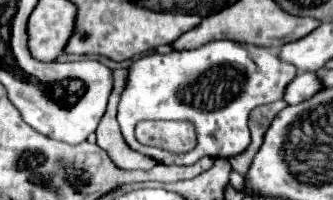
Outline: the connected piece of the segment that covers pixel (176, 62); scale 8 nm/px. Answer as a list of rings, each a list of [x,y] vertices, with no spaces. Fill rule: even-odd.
[[[214,40],[214,42],[208,42],[208,44],[194,48],[194,50],[170,52],[170,54],[148,54],[148,56],[134,60],[128,66],[128,78],[126,78],[124,92],[120,96],[116,118],[118,118],[118,124],[120,124],[120,130],[122,130],[126,144],[136,152],[142,152],[142,154],[154,158],[156,162],[190,166],[190,164],[198,162],[202,156],[212,156],[212,158],[226,156],[226,158],[230,158],[230,156],[240,154],[242,150],[246,150],[246,146],[250,144],[250,132],[248,132],[250,110],[256,106],[262,106],[262,104],[282,100],[284,88],[292,82],[296,72],[298,70],[294,66],[282,62],[272,50],[250,46],[250,44],[238,44],[232,40]],[[140,120],[184,120],[184,122],[192,122],[196,128],[198,144],[188,154],[172,154],[172,152],[164,152],[158,148],[142,146],[134,138],[134,126]]]

